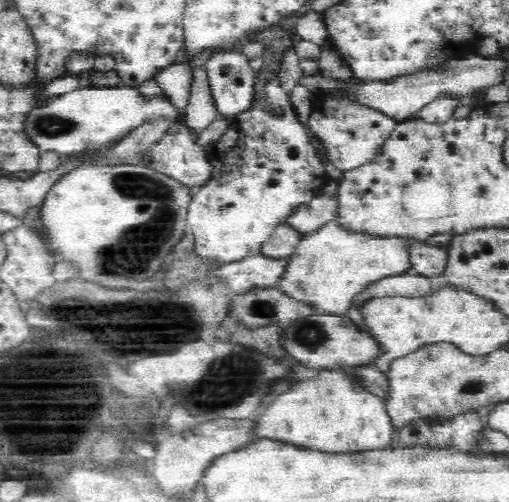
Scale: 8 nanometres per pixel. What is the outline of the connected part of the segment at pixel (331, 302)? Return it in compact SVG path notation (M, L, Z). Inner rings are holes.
M336 222L327 223L317 231L304 234L289 257L291 266L285 279L277 287L295 299L321 306L323 313L345 315L350 301L367 284L410 274L414 244L411 238L376 236L347 230Z

